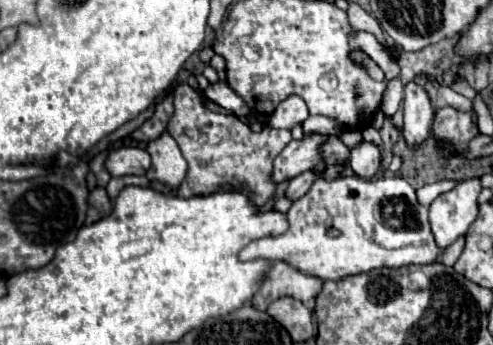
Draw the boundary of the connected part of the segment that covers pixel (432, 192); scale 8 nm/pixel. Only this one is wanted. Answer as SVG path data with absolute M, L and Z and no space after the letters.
M438 181L438 183L432 183L432 185L424 185L422 189L416 191L418 201L420 201L424 207L428 207L438 195L442 195L442 193L448 191L448 189L452 189L454 185L456 185L456 181Z

